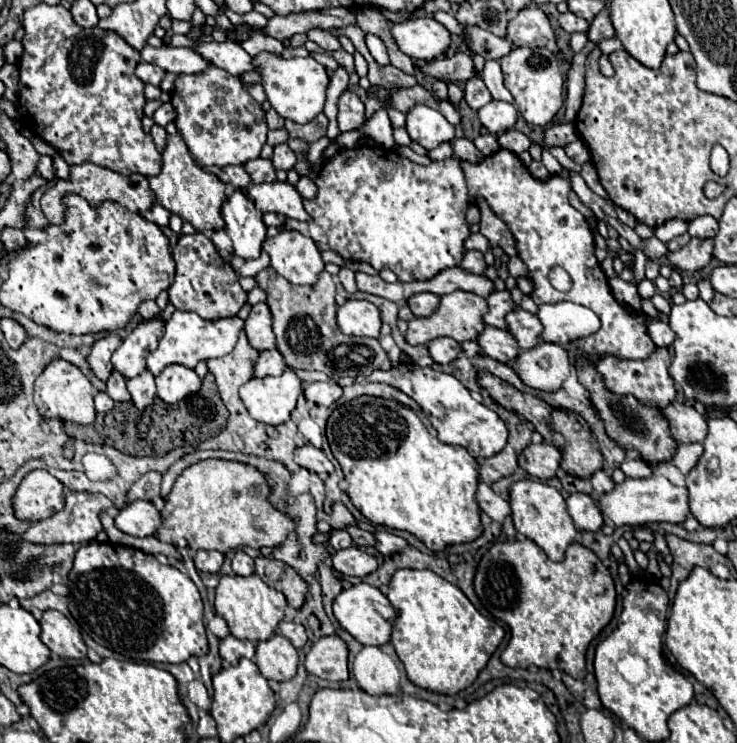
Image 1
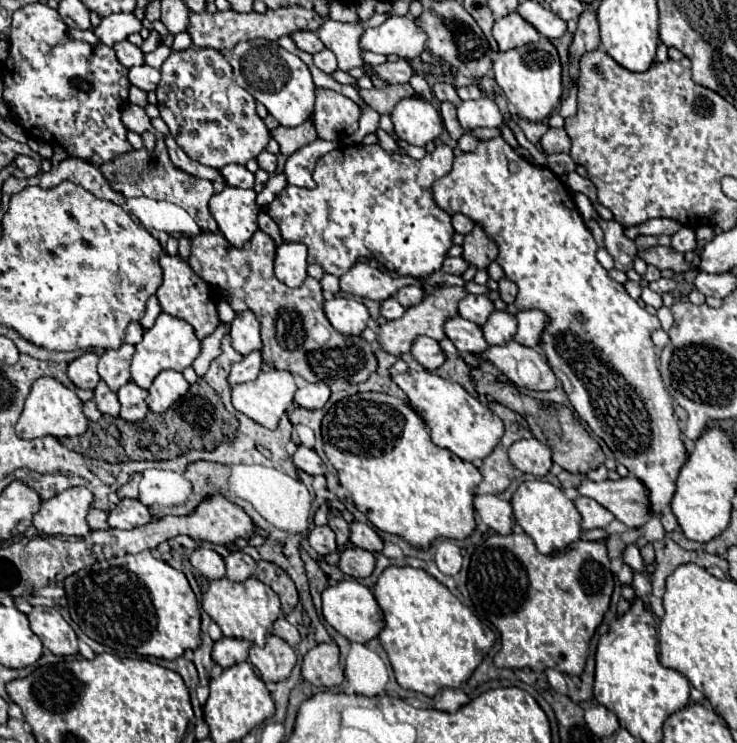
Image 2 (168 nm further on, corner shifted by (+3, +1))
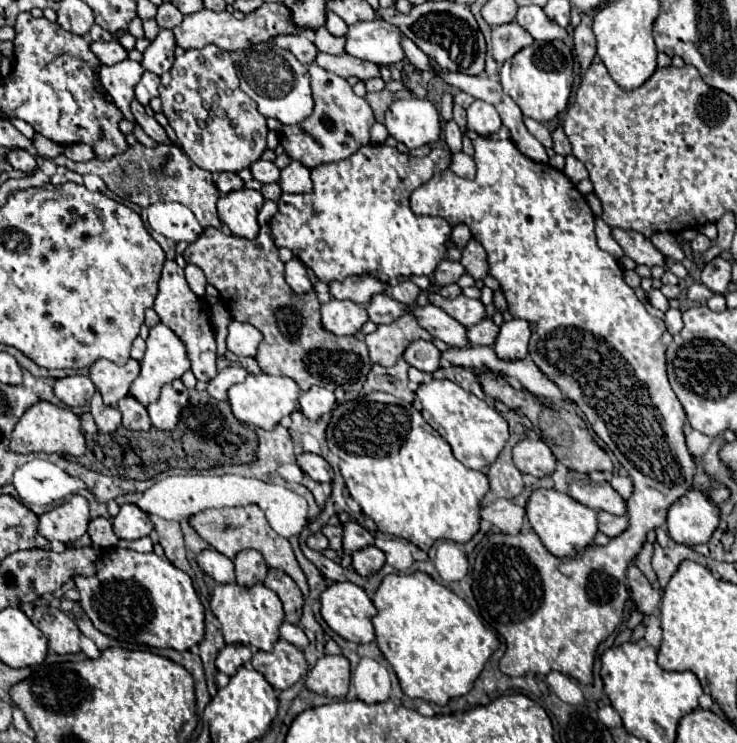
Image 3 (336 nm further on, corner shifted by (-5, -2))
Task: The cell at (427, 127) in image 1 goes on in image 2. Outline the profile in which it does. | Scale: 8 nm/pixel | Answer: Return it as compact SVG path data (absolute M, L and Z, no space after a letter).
M419 97L401 99L391 117L397 137L409 145L425 147L429 141L435 141L443 133L439 111Z

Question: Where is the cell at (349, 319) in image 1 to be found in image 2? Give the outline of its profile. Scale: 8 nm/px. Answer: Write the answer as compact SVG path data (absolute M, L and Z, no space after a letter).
M333 297L325 301L325 313L331 325L343 335L361 335L369 323L367 307L349 297Z

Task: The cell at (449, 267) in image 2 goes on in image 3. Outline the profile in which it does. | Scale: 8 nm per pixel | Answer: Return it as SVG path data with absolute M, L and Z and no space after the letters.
M443 260L435 272L433 272L433 278L439 286L449 286L453 282L459 280L459 276L465 272L465 268L461 266L461 262L453 262L453 260Z

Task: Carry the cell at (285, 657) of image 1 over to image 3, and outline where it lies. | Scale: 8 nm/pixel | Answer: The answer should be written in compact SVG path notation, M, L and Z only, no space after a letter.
M283 638L275 642L273 652L255 652L251 664L277 690L291 688L309 668L303 652Z

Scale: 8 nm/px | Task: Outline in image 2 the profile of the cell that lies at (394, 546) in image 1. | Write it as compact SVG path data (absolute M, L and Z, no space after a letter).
M359 521L351 523L351 543L371 553L383 551L383 539L369 525L359 523Z

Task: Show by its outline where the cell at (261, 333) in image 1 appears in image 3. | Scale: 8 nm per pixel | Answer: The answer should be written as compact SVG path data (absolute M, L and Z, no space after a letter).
M231 320L229 334L227 334L227 350L237 356L255 356L257 346L261 344L261 334L255 326Z

